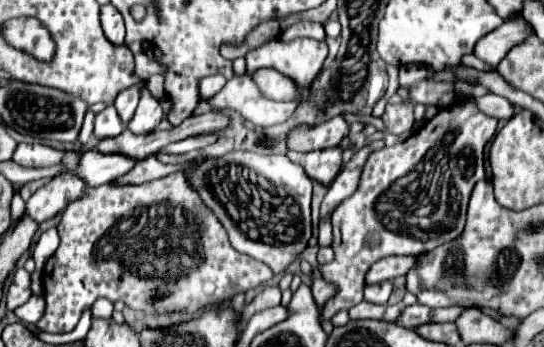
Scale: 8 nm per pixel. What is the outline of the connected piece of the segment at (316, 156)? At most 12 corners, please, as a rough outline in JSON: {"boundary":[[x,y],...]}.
{"boundary":[[343,148],[287,152],[325,188],[343,166]]}

